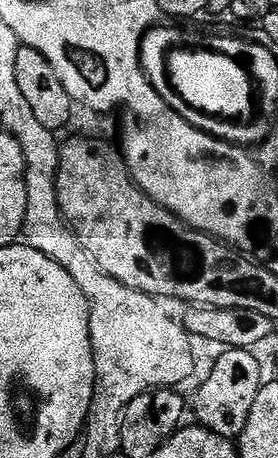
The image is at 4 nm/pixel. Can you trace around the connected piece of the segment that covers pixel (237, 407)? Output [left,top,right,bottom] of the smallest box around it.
[190,348,262,439]

